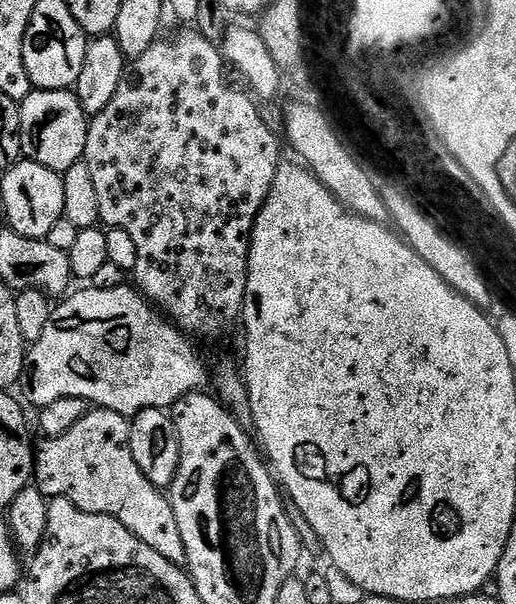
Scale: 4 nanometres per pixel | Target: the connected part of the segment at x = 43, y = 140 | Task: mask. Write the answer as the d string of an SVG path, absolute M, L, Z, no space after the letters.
M33 89L29 97L21 100L19 108L21 109L21 145L24 156L30 162L45 165L45 169L53 169L60 173L81 162L85 153L89 116L74 90Z

